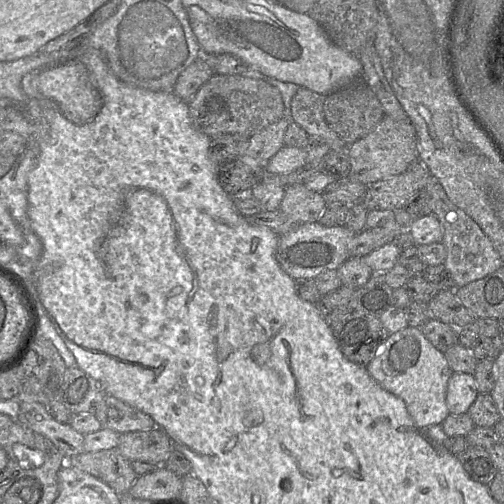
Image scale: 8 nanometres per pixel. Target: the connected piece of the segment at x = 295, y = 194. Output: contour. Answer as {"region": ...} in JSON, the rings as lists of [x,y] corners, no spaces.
{"region":[[[292,184],[285,188],[278,210],[298,224],[318,222],[326,207],[319,192],[307,189],[304,184]]]}

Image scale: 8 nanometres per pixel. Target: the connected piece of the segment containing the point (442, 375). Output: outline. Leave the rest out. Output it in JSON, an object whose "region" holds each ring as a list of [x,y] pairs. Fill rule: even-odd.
{"region":[[[407,326],[390,334],[366,368],[382,388],[405,402],[407,411],[417,426],[441,424],[450,414],[446,403],[446,391],[453,371],[444,353],[427,340],[420,328]]]}

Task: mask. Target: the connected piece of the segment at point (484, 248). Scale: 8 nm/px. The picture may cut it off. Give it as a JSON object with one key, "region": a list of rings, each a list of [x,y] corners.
{"region":[[[430,174],[427,176],[427,186],[424,190],[433,199],[433,214],[442,226],[441,243],[446,252],[444,266],[452,281],[452,289],[484,278],[503,265],[492,242],[479,225],[449,200],[440,183]]]}

